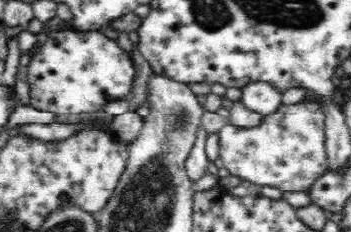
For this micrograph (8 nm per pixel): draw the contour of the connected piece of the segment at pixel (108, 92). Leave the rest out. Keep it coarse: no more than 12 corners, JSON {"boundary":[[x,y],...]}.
{"boundary":[[52,30],[27,66],[30,106],[102,112],[136,69],[105,30]]}

